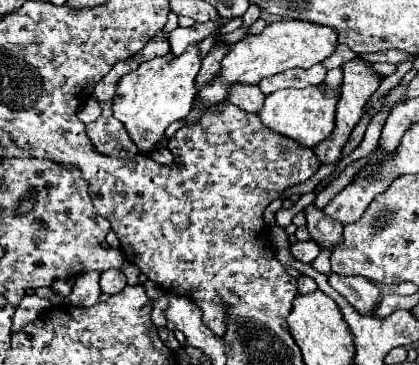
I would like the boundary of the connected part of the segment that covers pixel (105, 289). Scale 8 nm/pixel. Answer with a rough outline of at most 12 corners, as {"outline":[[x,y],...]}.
{"outline":[[120,269],[102,271],[102,293],[114,295],[126,287]]}

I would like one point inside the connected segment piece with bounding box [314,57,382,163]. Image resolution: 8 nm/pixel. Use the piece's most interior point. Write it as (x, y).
(360, 80)

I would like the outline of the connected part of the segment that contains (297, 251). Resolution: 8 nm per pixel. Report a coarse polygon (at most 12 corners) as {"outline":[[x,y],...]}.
{"outline":[[296,241],[290,247],[298,261],[312,263],[320,247],[316,241]]}

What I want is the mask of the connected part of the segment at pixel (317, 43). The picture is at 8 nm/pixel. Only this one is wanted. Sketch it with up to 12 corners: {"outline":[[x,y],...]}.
{"outline":[[304,21],[246,35],[196,93],[184,125],[258,85],[330,57],[336,31]]}

